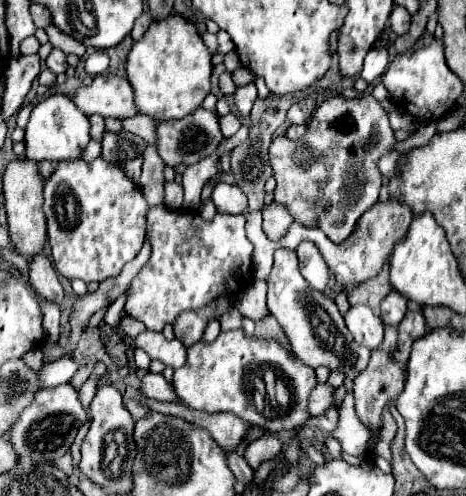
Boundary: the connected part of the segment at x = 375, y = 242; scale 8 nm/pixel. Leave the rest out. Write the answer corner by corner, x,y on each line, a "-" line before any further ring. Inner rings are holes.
389,198
385,202
377,202
373,204
361,218
359,218
359,224
363,224
363,228
359,228
359,236
355,236
355,240
351,240
351,236
347,238
347,242
341,242
341,244
333,244
327,236
323,236
321,230
315,230
315,228
305,228
301,224
291,224
289,232
285,234
285,238
279,242
281,248
289,248
289,250
295,250
299,242
303,240
311,240
319,252
323,254
325,262
327,262
327,268
331,270
335,282
345,290
349,292
351,288
375,278
379,274
379,270
383,268
385,260
391,256
393,252
393,246
397,244
397,240
401,240
409,226
411,226
411,220
413,220
413,212
411,208
401,202
399,198

